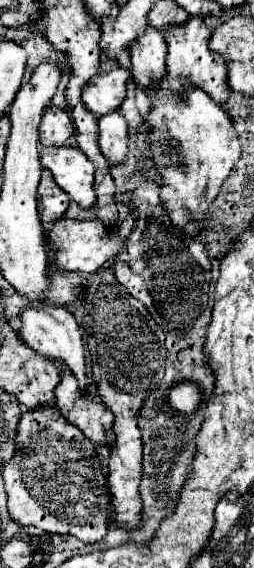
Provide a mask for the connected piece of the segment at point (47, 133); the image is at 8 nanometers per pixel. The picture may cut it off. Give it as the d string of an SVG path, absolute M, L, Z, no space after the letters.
M48 107L40 123L40 143L46 147L62 147L74 133L72 119L58 107Z

